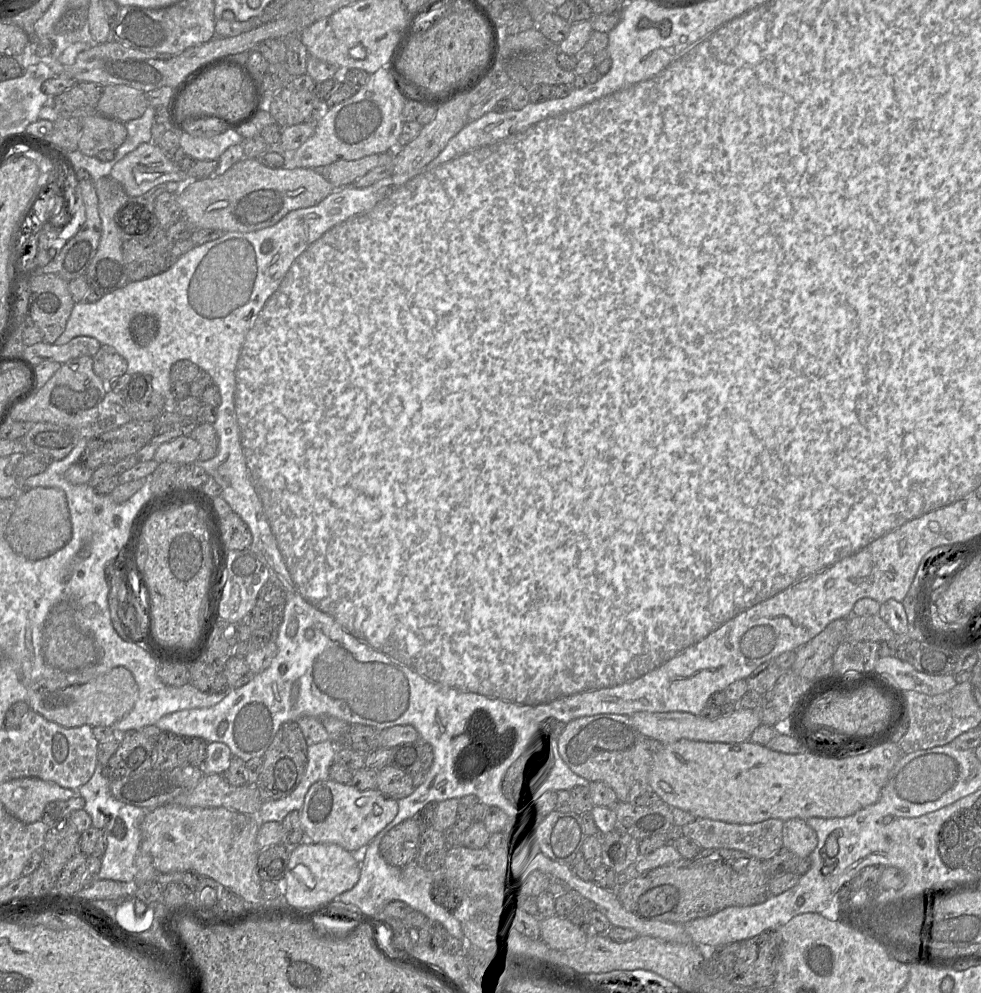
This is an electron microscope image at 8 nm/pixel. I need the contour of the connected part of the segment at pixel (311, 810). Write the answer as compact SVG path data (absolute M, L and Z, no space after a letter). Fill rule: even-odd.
M328 779L310 787L299 812L306 840L335 844L355 852L367 846L392 822L398 812L398 800L383 795L377 789L358 790L350 784Z

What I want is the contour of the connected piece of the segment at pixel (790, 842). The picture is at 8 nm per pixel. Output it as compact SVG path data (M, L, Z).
M800 818L784 821L783 848L799 858L808 858L817 846L816 832Z

